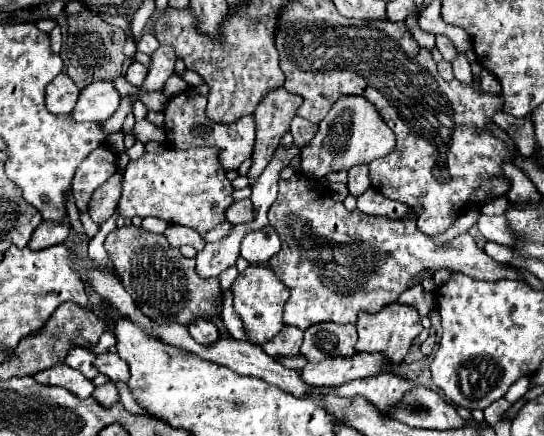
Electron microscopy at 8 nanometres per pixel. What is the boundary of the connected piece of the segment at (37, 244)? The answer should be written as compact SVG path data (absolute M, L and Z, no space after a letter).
M41 222L37 226L37 230L33 232L31 240L29 240L29 248L31 250L43 250L43 248L49 248L49 246L55 246L55 244L61 244L67 234L69 234L71 226L69 222L65 224L55 224L55 222Z

